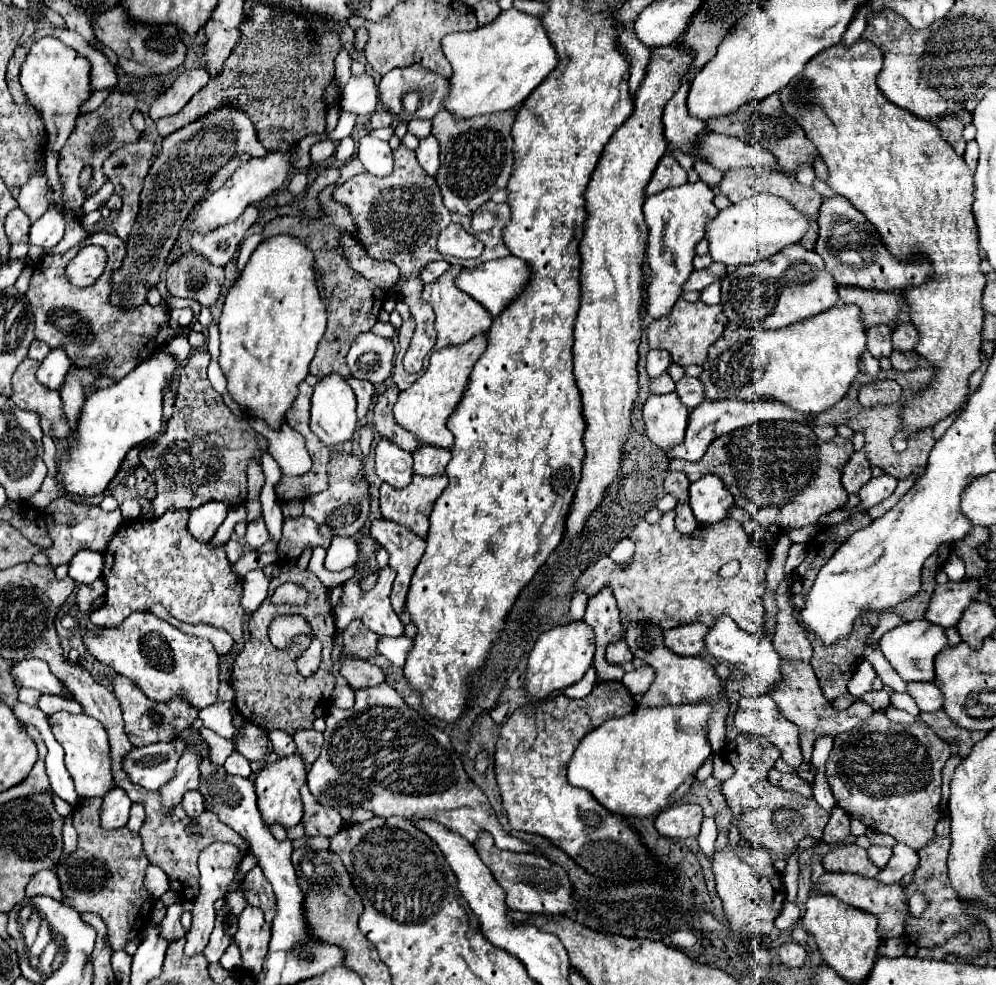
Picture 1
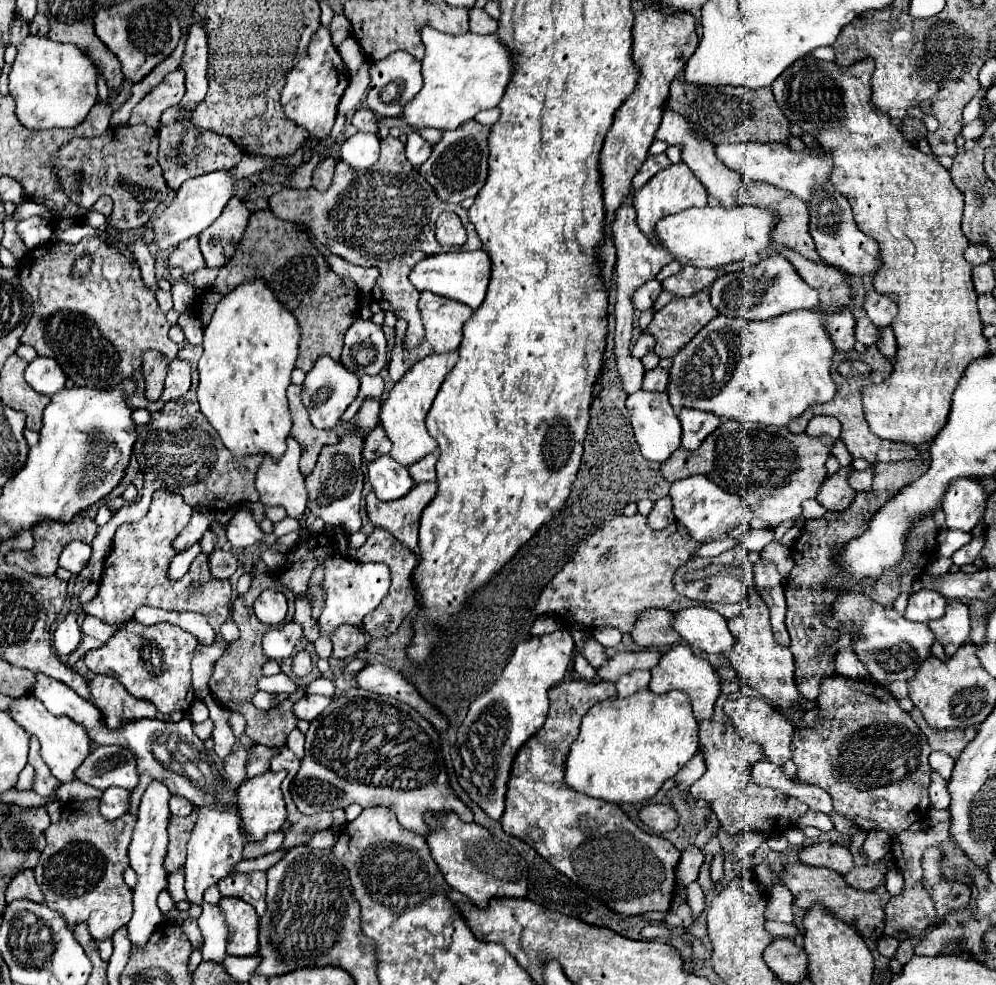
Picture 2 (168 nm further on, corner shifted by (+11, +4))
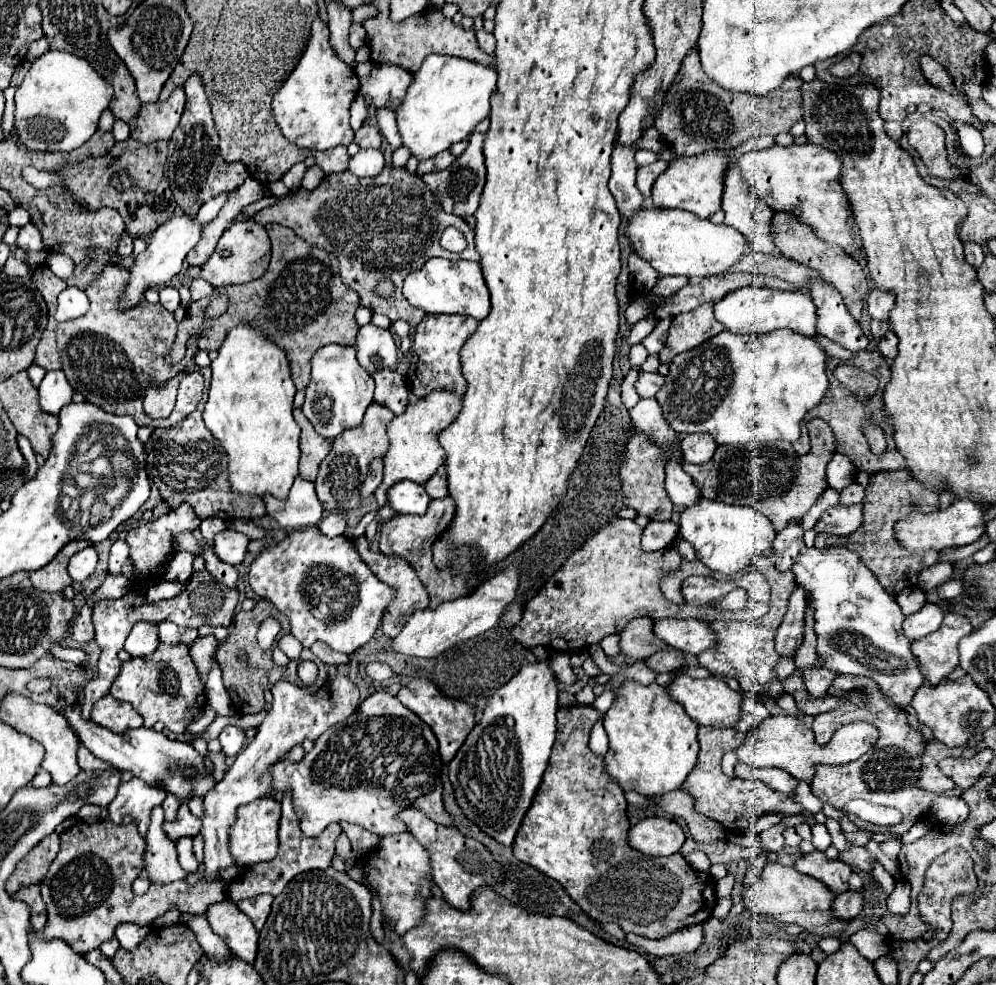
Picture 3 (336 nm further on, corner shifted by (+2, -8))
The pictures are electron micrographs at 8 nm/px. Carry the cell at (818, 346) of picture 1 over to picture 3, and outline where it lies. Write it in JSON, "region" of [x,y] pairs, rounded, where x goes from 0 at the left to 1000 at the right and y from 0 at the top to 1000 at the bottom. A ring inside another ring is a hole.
{"region":[[[727,335],[675,365],[669,392],[659,406],[683,441],[709,439],[721,451],[799,449],[805,424],[831,398],[829,363],[819,343],[797,335],[777,335],[765,341]]]}

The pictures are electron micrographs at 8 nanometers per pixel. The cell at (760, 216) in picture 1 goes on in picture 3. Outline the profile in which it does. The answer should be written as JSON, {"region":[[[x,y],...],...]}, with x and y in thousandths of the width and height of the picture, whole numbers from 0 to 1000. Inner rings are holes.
{"region":[[[651,209],[631,223],[629,238],[635,252],[665,280],[689,280],[693,284],[729,278],[753,254],[753,246],[741,234],[697,221],[697,217],[689,217],[687,213],[657,213]]]}

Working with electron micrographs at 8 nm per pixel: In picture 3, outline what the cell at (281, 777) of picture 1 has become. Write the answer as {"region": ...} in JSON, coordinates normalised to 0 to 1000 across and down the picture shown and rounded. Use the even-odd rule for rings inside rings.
{"region":[[[271,806],[239,820],[239,835],[231,841],[231,865],[239,871],[239,879],[269,875],[279,867],[281,826],[281,814]]]}

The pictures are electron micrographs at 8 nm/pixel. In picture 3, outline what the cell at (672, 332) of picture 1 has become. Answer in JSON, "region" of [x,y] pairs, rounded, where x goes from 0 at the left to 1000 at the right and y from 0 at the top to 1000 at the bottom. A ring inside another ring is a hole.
{"region":[[[705,309],[695,317],[677,321],[669,349],[661,359],[663,368],[673,370],[679,359],[703,351],[705,347],[723,339],[725,335],[727,331],[721,329],[721,325],[715,319],[715,309]]]}

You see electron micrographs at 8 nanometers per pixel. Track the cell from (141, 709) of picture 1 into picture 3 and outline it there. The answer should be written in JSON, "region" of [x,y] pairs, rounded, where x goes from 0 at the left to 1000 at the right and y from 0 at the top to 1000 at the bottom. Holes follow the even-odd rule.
{"region":[[[110,705],[102,707],[92,719],[92,731],[116,745],[124,745],[131,739],[141,739],[145,735],[143,727],[129,715],[118,713]]]}

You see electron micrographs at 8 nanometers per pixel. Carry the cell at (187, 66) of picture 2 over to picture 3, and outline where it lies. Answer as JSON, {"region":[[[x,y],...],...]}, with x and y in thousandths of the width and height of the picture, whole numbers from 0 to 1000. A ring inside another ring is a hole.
{"region":[[[195,73],[187,85],[187,110],[179,132],[173,136],[169,144],[169,166],[167,166],[167,181],[175,195],[177,207],[189,215],[197,217],[201,209],[213,201],[217,201],[223,193],[237,193],[249,179],[249,173],[241,164],[225,164],[219,152],[219,136],[215,132],[211,104],[203,85],[203,79]]]}

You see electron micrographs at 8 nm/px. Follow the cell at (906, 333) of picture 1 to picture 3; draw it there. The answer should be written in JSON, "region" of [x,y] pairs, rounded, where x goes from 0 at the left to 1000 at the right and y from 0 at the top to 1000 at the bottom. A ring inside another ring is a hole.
{"region":[[[878,292],[871,301],[871,319],[880,325],[892,325],[892,319],[898,311],[900,311],[900,307],[898,307],[896,296],[888,296],[888,294]]]}

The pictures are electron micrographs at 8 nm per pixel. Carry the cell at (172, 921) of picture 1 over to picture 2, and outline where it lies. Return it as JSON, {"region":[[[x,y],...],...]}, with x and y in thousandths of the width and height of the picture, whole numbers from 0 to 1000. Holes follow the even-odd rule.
{"region":[[[194,932],[186,934],[186,948],[190,950],[194,964],[198,964],[198,962],[204,960],[204,948],[202,948],[202,944],[198,942],[198,934],[194,934]]]}

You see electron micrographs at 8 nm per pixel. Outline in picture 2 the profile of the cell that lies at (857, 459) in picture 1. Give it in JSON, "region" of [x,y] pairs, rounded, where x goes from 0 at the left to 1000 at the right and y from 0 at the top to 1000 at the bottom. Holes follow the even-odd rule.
{"region":[[[844,475],[840,481],[832,483],[826,491],[824,491],[824,497],[820,499],[820,510],[824,510],[824,514],[828,518],[834,518],[834,520],[840,520],[840,518],[848,518],[856,506],[858,506],[858,497],[852,493],[850,485],[852,485],[852,479],[856,475]]]}

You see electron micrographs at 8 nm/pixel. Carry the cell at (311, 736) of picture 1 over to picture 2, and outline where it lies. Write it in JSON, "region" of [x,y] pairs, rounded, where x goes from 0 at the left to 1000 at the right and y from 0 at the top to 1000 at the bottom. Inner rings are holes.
{"region":[[[296,739],[296,741],[290,745],[290,749],[288,749],[288,759],[290,759],[298,770],[302,770],[302,768],[304,768],[304,755],[306,755],[306,747]]]}

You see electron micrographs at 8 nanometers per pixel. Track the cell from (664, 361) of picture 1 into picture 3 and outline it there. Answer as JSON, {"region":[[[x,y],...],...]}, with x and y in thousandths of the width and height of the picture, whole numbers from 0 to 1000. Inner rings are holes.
{"region":[[[667,323],[667,325],[663,325],[663,327],[659,329],[659,333],[655,335],[655,339],[651,339],[651,341],[645,345],[645,349],[649,351],[649,355],[651,355],[653,359],[661,359],[661,357],[665,355],[667,347],[669,347],[669,341],[671,341],[673,325],[675,325],[675,323]]]}

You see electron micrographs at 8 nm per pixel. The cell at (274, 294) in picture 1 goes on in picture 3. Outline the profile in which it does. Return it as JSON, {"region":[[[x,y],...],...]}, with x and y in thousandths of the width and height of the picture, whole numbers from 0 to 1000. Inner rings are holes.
{"region":[[[239,329],[225,343],[219,363],[213,365],[213,390],[209,396],[209,408],[205,414],[207,435],[215,441],[215,445],[223,451],[229,461],[231,475],[231,491],[235,499],[247,502],[273,502],[277,506],[287,506],[297,481],[299,481],[299,465],[301,465],[301,437],[293,424],[293,408],[295,408],[297,392],[291,380],[291,365],[285,353],[269,343],[267,337],[255,333],[253,329]]]}

